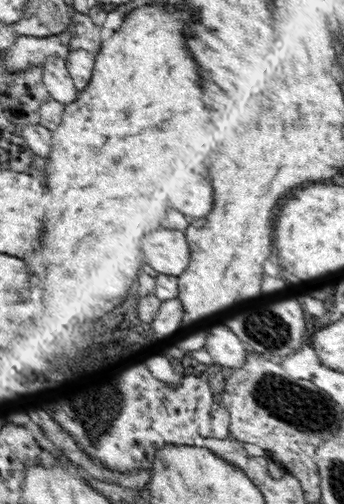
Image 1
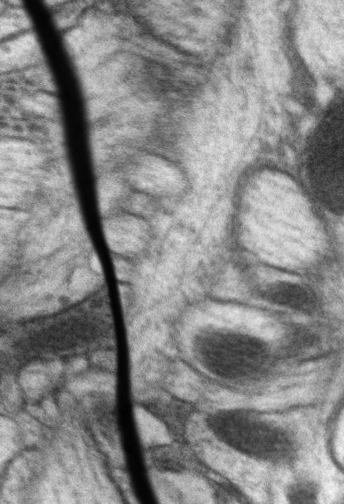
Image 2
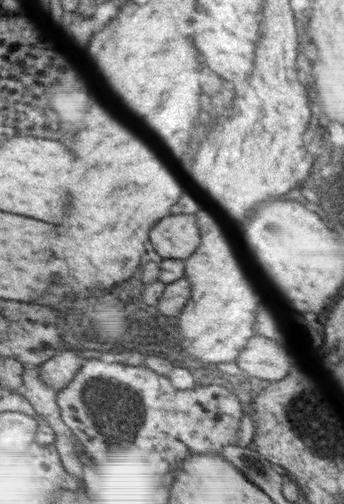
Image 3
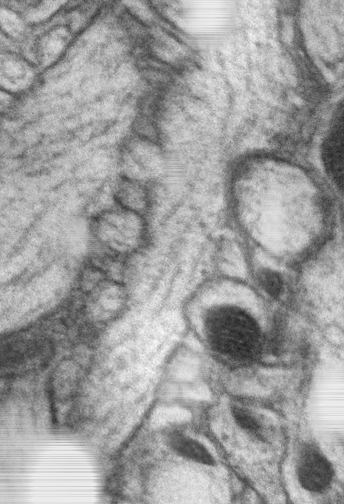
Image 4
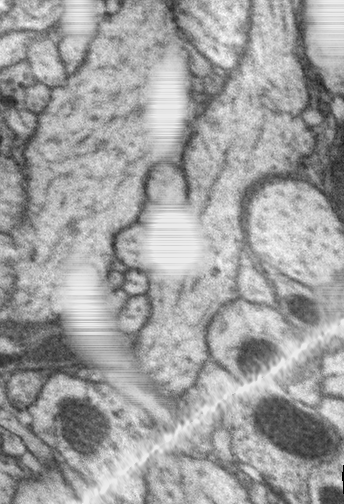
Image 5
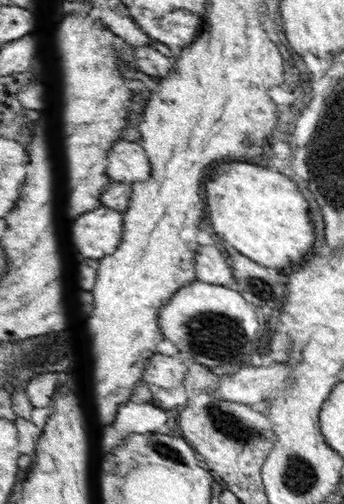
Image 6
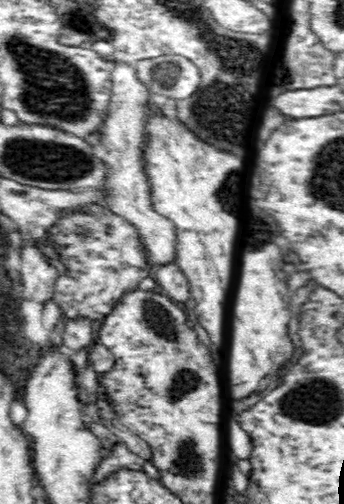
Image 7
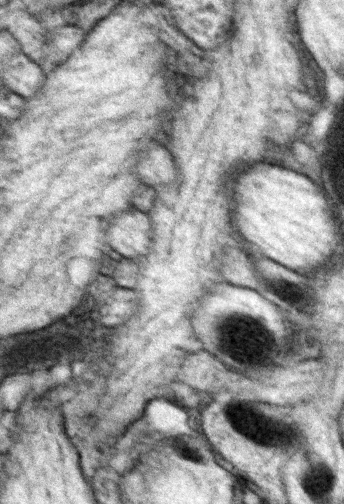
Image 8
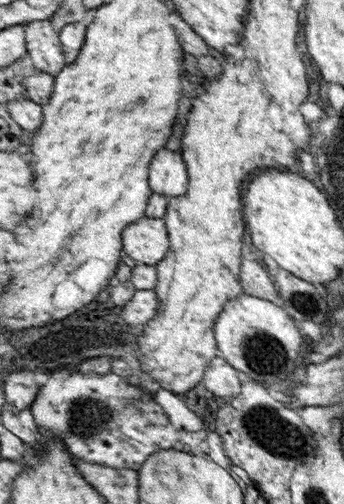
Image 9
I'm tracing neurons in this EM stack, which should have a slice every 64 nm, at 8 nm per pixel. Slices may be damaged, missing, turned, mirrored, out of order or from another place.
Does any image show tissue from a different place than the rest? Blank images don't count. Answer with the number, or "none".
7

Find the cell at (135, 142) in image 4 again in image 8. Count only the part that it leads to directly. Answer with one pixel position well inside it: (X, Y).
(159, 168)

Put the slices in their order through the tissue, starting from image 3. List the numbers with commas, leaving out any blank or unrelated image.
3, 1, 5, 9, 2, 8, 6, 4

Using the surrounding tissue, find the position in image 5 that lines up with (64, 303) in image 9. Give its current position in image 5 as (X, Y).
(56, 307)

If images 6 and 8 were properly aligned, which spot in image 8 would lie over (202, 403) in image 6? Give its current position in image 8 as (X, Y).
(222, 401)

